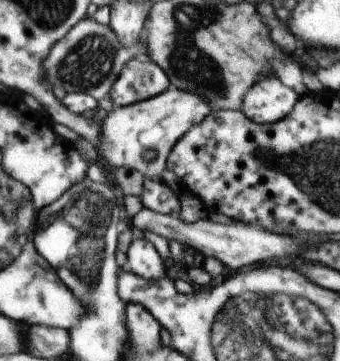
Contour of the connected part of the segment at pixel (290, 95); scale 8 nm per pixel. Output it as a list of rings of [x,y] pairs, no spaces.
[[[267,76],[246,93],[242,110],[251,121],[272,124],[290,115],[297,95],[275,76]]]

